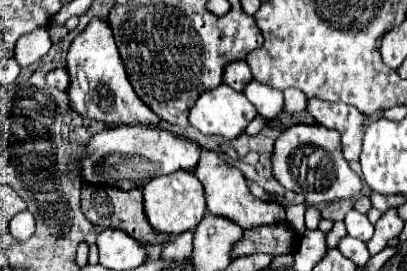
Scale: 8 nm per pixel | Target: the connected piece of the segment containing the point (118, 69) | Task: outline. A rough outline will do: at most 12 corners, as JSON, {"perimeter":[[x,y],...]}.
{"perimeter":[[106,18],[68,50],[70,104],[106,124],[160,118],[134,94]]}

